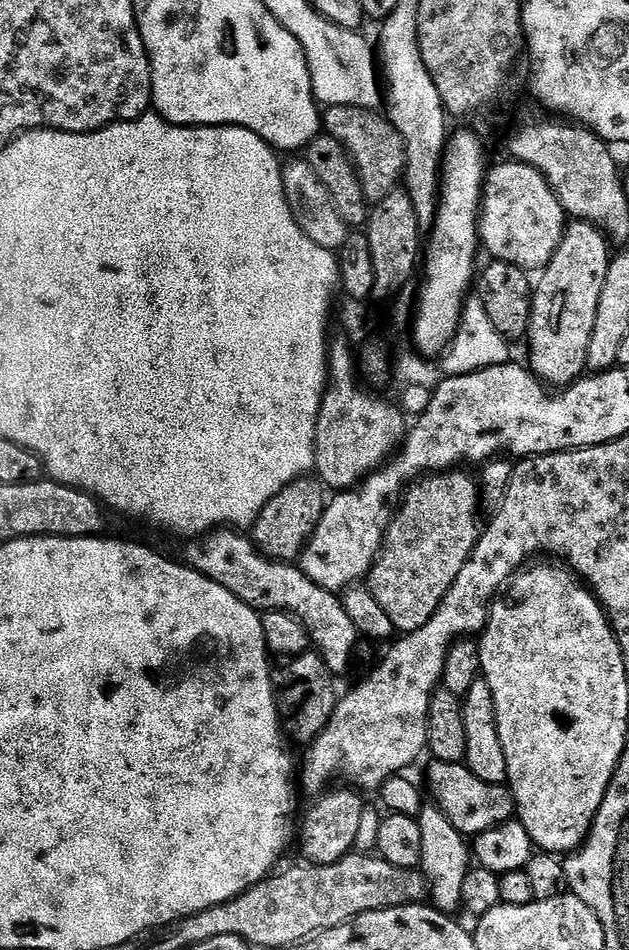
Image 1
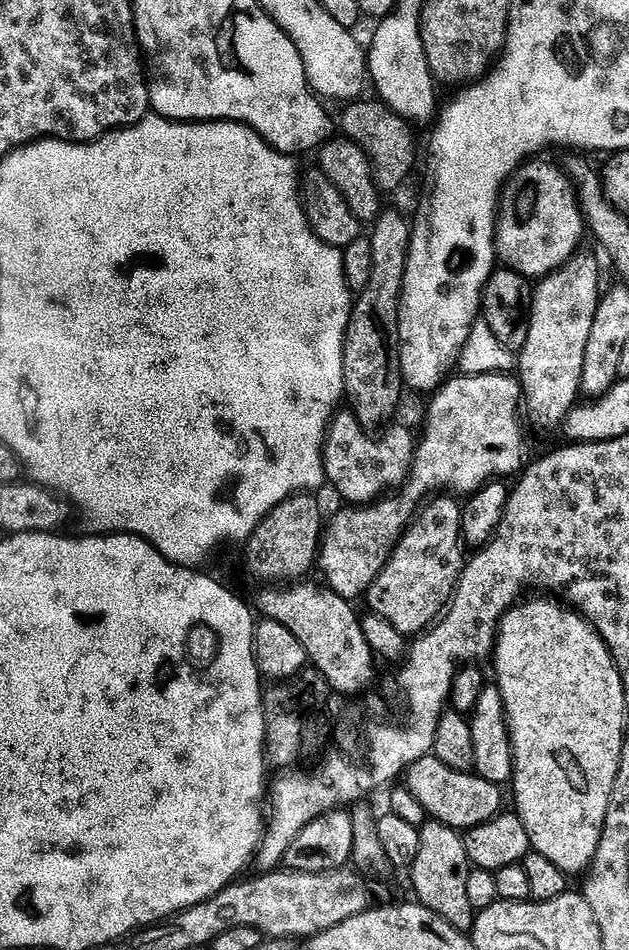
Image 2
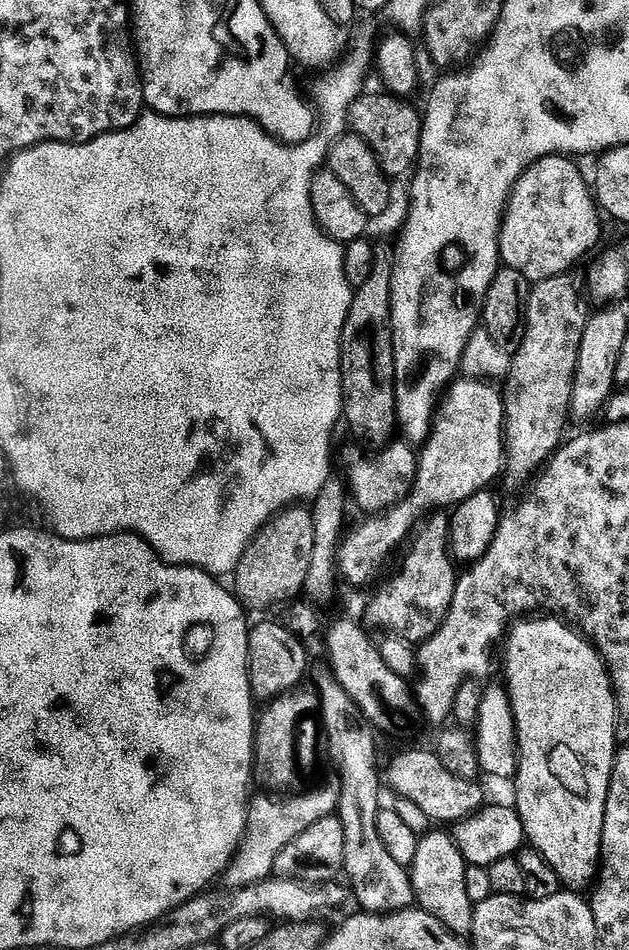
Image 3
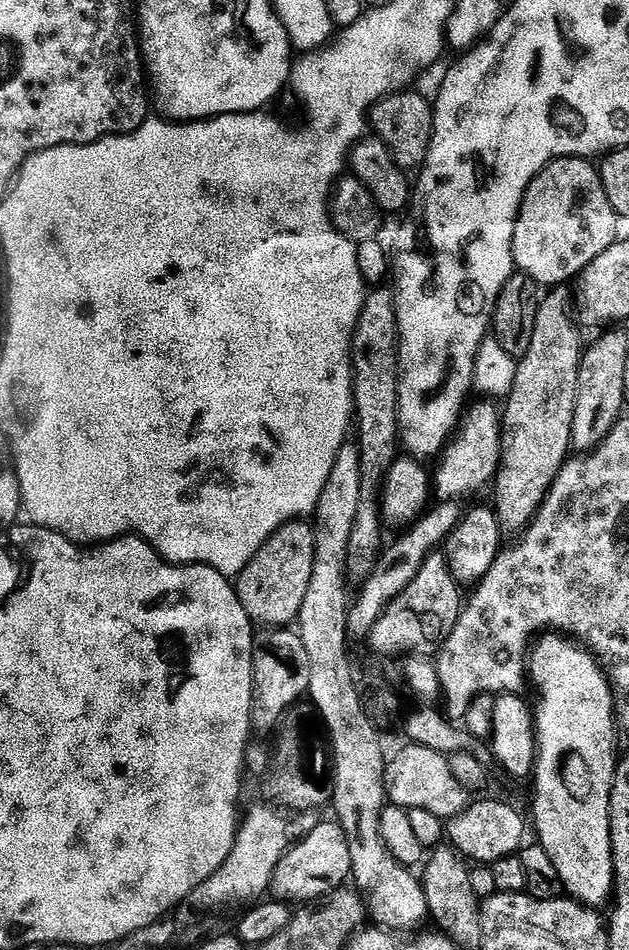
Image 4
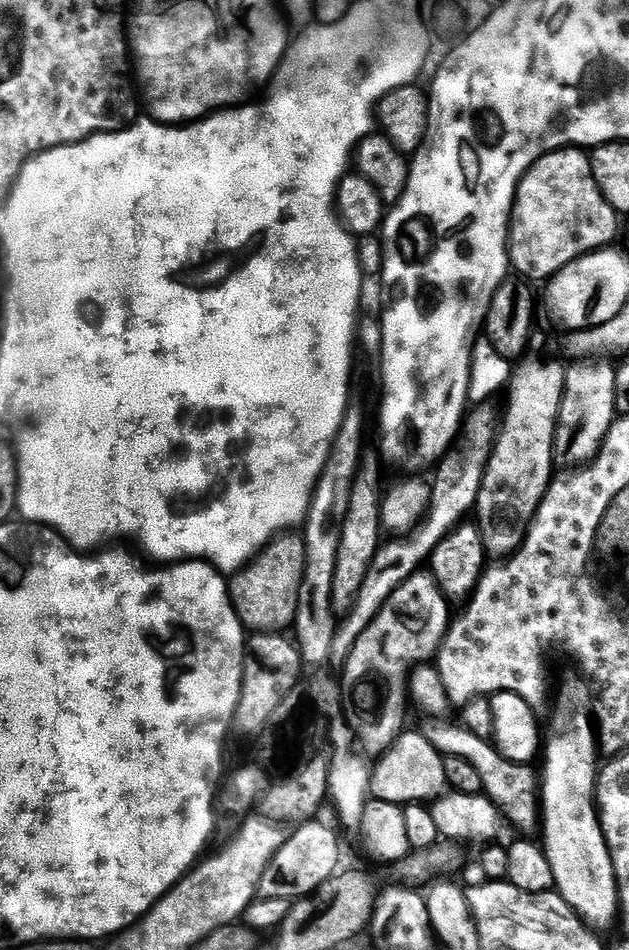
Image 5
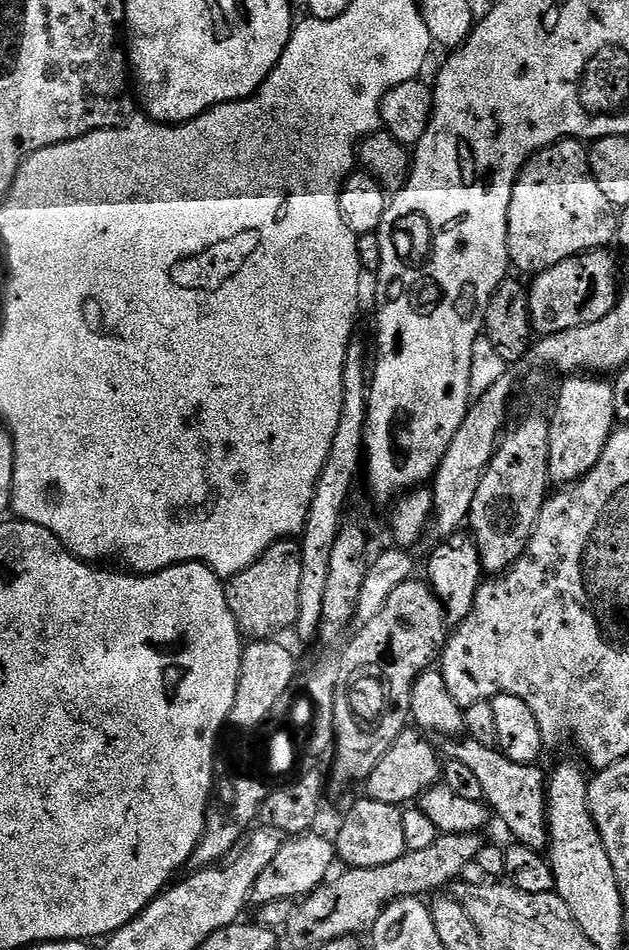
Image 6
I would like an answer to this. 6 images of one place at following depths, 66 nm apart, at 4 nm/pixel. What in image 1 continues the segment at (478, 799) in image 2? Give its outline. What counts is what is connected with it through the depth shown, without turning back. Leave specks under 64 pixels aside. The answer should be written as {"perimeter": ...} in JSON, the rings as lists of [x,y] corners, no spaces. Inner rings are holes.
{"perimeter":[[[433,759],[428,768],[428,788],[432,791],[435,807],[446,814],[450,826],[461,832],[466,838],[475,838],[486,830],[513,819],[516,802],[512,798],[511,788],[503,784],[482,782],[468,769],[467,763],[442,762]]]}

